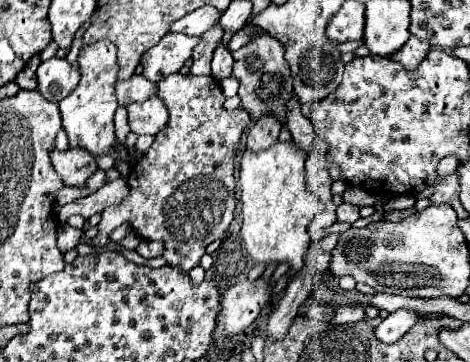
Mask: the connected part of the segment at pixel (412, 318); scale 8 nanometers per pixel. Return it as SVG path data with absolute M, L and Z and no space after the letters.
M398 310L388 314L376 328L374 328L374 336L384 342L384 344L394 344L396 340L400 340L416 322L420 320L420 314L412 312L412 310Z

